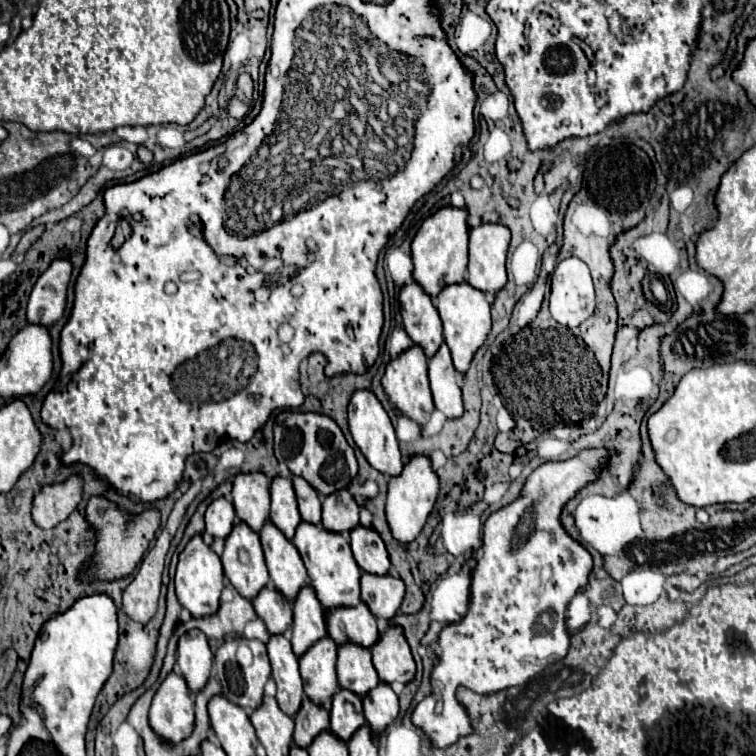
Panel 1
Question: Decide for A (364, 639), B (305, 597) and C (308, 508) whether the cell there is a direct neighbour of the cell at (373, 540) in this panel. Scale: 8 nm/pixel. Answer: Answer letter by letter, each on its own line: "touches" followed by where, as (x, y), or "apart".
A: apart
B: apart
C: apart

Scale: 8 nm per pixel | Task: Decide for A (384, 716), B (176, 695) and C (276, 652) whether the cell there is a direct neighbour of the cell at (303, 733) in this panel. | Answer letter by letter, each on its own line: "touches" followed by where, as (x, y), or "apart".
A: apart
B: apart
C: touches (300, 706)

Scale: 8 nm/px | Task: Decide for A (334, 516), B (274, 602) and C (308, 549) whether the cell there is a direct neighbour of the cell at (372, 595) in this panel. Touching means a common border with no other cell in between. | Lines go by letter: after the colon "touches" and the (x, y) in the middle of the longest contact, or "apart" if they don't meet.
A: apart
B: apart
C: touches (360, 586)

